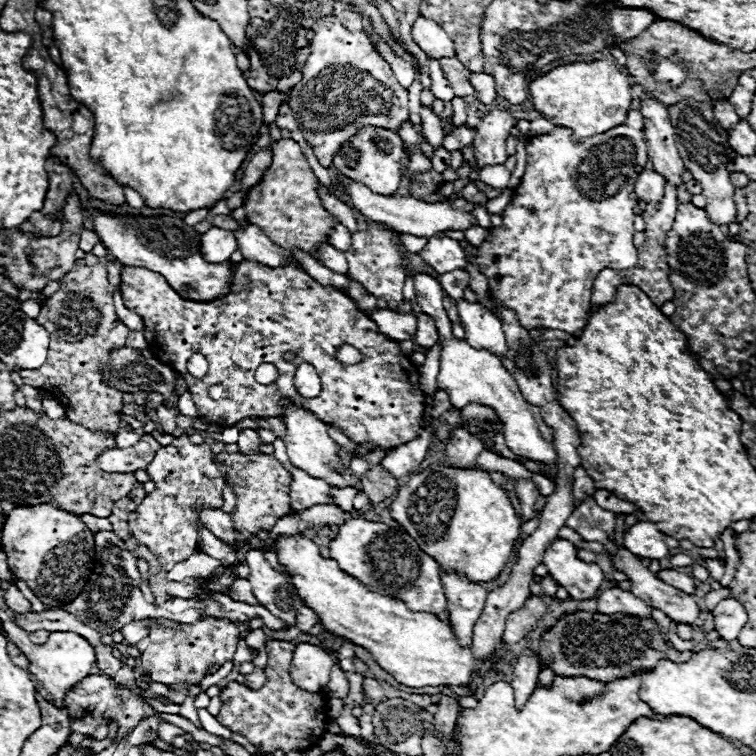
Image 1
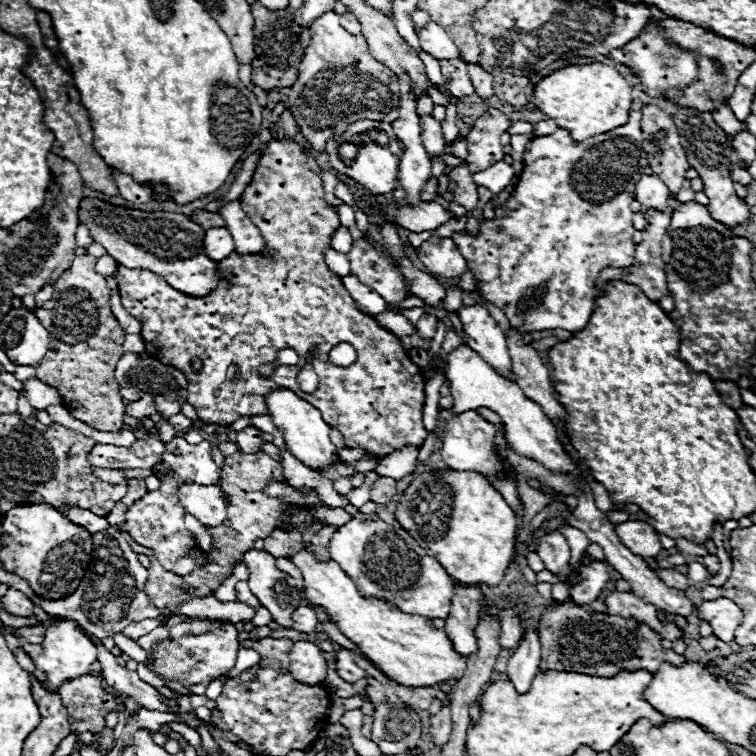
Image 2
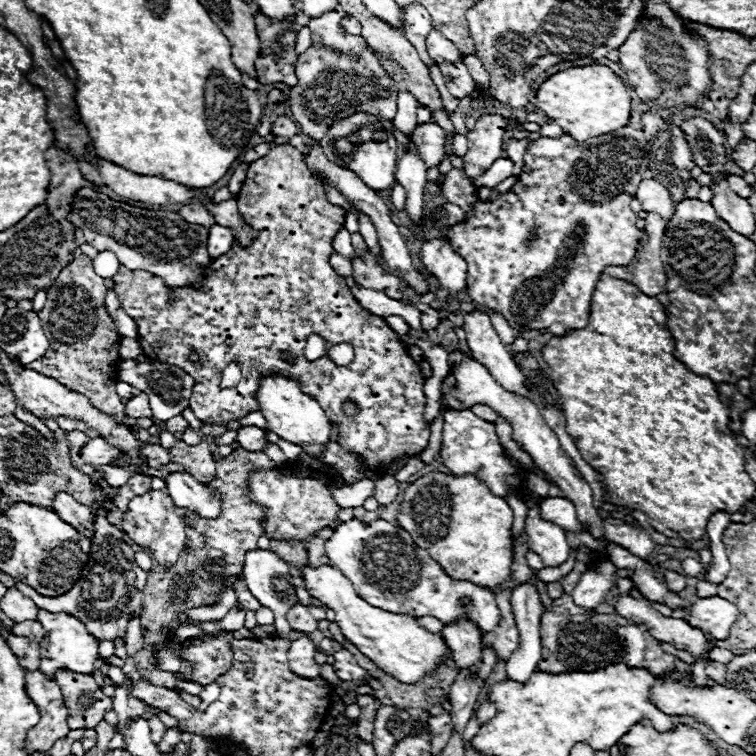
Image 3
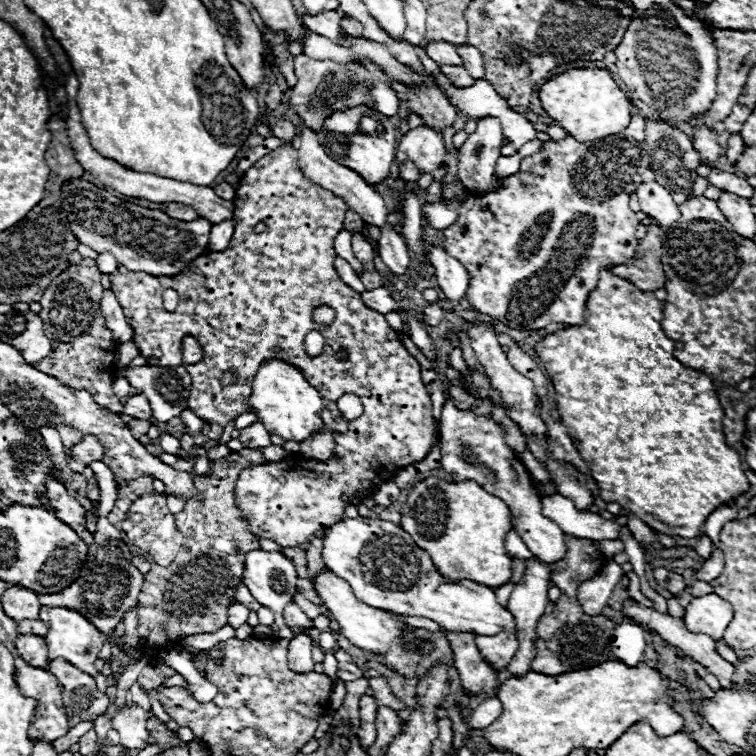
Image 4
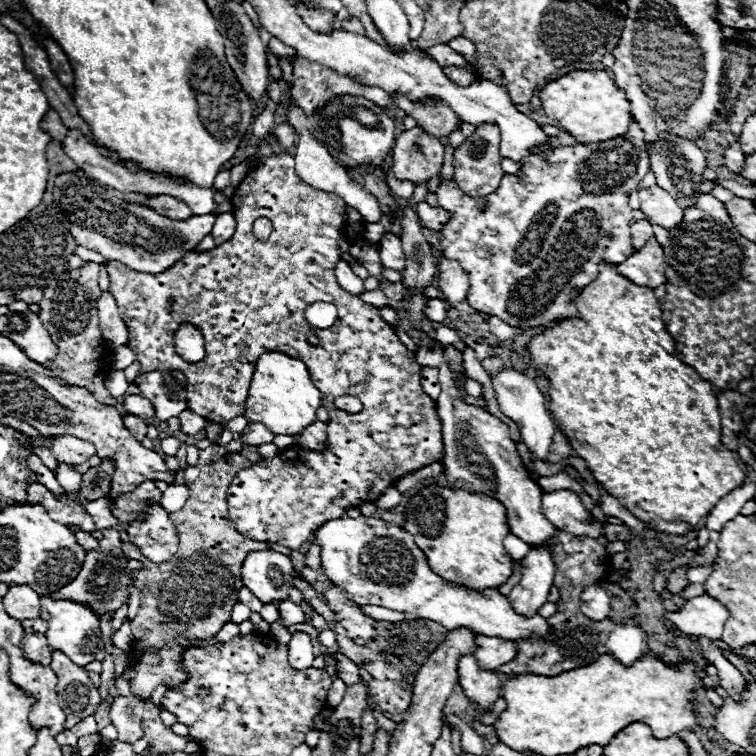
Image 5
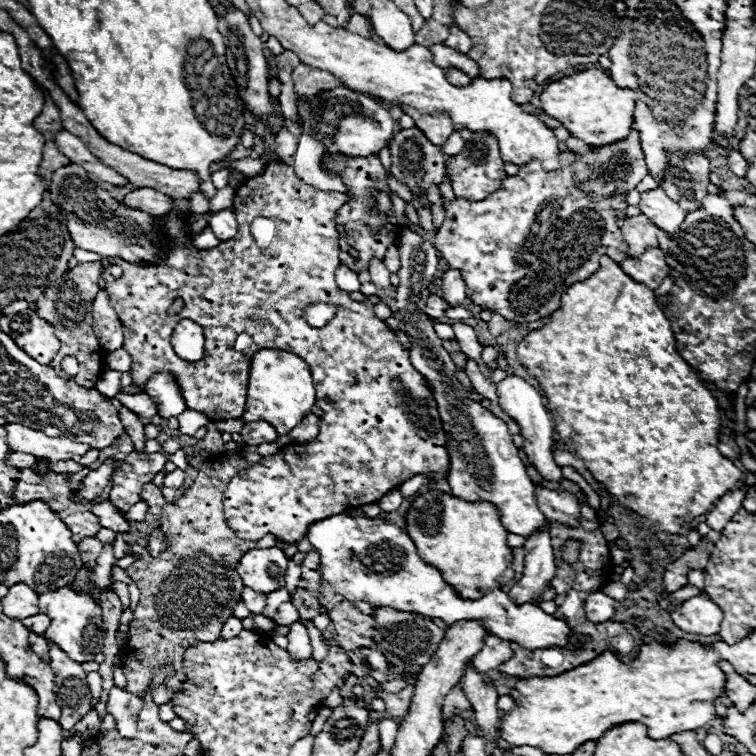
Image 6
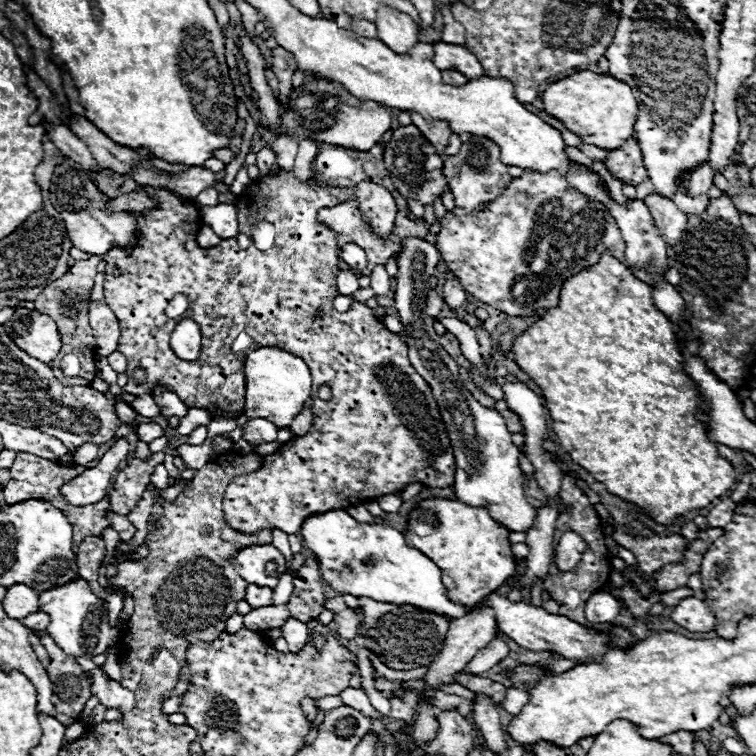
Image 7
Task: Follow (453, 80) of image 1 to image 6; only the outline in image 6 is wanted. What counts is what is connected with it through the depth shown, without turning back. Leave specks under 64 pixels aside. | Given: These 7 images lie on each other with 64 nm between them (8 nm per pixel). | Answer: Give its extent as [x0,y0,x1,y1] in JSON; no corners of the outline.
[444,68,472,86]

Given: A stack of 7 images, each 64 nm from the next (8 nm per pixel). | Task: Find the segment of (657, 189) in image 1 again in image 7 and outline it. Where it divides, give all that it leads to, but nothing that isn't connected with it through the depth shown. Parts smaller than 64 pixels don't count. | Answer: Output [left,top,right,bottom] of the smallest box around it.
[644,194,688,246]

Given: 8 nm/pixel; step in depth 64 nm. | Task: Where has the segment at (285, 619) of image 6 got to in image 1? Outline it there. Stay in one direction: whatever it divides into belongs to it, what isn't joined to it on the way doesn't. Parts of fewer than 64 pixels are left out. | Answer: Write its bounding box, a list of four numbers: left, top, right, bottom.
[296,606,318,632]

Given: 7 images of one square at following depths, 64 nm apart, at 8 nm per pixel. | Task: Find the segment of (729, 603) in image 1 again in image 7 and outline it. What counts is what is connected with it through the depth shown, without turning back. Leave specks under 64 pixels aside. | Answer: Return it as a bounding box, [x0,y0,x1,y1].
[670,596,714,632]

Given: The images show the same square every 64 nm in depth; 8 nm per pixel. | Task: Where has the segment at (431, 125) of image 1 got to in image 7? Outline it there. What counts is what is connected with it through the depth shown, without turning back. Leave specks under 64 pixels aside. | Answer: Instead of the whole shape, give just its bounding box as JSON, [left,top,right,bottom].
[384,126,448,206]

